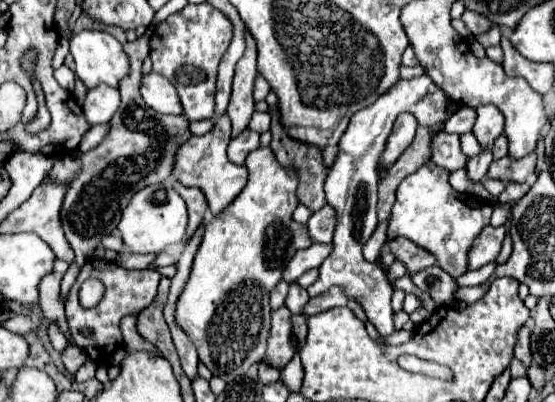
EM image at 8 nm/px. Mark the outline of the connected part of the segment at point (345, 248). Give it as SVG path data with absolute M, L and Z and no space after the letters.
M430 76L400 80L388 94L382 94L374 104L358 110L344 136L338 142L338 154L334 158L334 164L330 166L328 178L326 178L326 200L336 210L336 228L332 238L332 252L318 268L318 278L314 284L310 284L306 290L308 294L322 294L330 286L340 284L344 286L346 294L352 300L360 300L368 320L376 326L376 330L382 336L390 336L394 332L394 310L390 306L392 298L392 286L388 284L386 272L378 264L370 264L362 256L362 248L372 236L378 218L376 218L376 202L378 202L378 162L384 152L386 140L390 136L392 124L398 114L410 112L418 118L420 126L436 126L440 122L446 122L450 114L454 112L452 102L446 98L446 94L432 82Z

